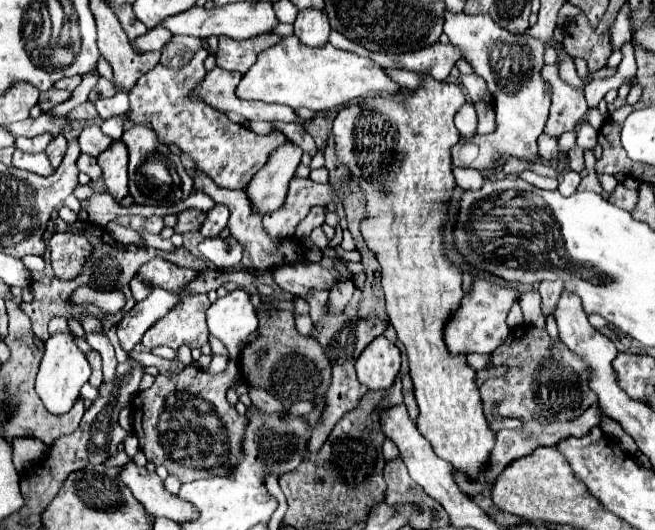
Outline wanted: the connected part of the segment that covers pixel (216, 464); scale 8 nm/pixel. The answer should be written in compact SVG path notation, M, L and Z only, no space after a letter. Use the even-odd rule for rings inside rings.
M231 359L229 367L217 375L203 373L193 365L173 377L157 375L153 387L141 391L133 403L137 411L137 427L133 431L147 461L165 465L169 475L175 475L181 483L215 475L227 477L243 455L247 429L247 419L225 399L229 387L235 385L237 373L239 369ZM163 413L167 413L165 419L161 419Z

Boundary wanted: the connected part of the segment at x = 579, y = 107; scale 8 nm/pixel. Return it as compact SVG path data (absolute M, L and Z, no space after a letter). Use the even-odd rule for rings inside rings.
M545 65L541 69L541 77L551 89L551 111L549 111L549 119L543 133L551 137L559 137L561 133L571 131L587 111L585 95L583 91L563 85L555 65Z

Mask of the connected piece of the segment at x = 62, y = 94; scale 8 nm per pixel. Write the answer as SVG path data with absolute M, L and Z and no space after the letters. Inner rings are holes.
M51 88L47 91L41 92L38 104L42 111L45 109L51 109L54 106L65 102L69 99L71 93L67 90L59 90L55 88Z

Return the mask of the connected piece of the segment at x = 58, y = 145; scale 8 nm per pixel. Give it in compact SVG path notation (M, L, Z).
M57 135L57 137L47 145L45 153L47 153L47 157L49 157L49 161L51 161L51 165L53 165L55 169L59 167L61 157L65 155L65 151L67 151L67 141L65 141L63 135Z

